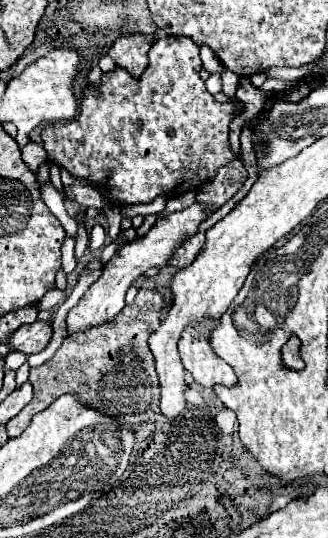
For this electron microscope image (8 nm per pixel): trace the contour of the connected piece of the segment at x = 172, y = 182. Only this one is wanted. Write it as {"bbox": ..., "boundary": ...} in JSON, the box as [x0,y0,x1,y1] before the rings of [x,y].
{"bbox":[42,37,242,205],"boundary":[[[162,37],[158,39],[152,49],[150,49],[150,65],[146,67],[146,71],[140,77],[132,77],[124,67],[118,67],[114,71],[108,71],[102,75],[100,85],[88,85],[82,91],[82,99],[80,99],[80,113],[72,119],[72,121],[60,121],[60,123],[50,123],[42,129],[42,143],[44,149],[48,153],[48,157],[60,165],[62,169],[66,169],[72,177],[78,179],[88,179],[92,181],[92,185],[104,195],[104,199],[112,205],[132,205],[132,203],[152,203],[158,195],[166,195],[166,197],[174,197],[174,195],[182,195],[188,191],[198,191],[204,183],[212,181],[218,173],[220,167],[228,165],[230,161],[236,159],[236,155],[230,149],[230,141],[228,141],[228,133],[230,133],[230,123],[232,119],[242,111],[238,105],[234,103],[216,103],[214,97],[208,93],[204,81],[200,79],[200,69],[202,69],[202,61],[200,61],[200,49],[198,45],[188,39],[188,37]]]}

